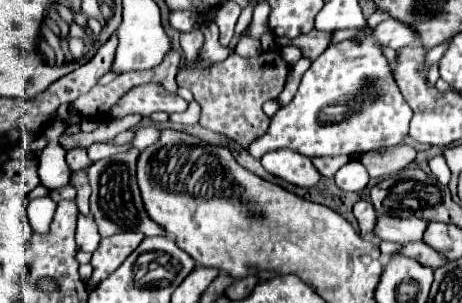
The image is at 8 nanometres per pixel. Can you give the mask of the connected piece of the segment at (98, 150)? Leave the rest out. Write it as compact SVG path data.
M96 143L96 145L90 145L88 147L88 157L92 159L92 161L98 161L98 159L102 159L104 157L104 153L120 153L120 151L126 151L126 149L130 149L130 145L124 145L124 147L114 147L114 145L104 145L104 143Z

